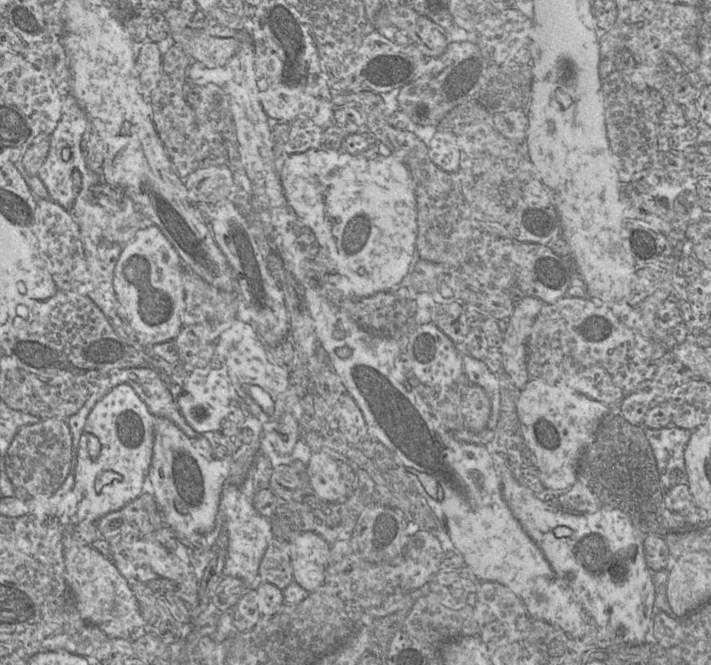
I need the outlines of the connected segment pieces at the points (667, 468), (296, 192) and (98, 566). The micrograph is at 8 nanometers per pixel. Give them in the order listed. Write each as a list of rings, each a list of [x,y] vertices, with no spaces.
[[[669,426],[660,429],[644,428],[644,432],[655,457],[663,489],[666,485],[674,486],[670,483],[670,473],[673,470],[686,473],[684,449],[692,431]]]
[[[376,143],[362,153],[350,155],[342,150],[317,149],[309,150],[304,153],[289,155],[285,158],[280,168],[280,181],[283,187],[286,201],[291,211],[314,233],[320,247],[328,252],[332,261],[332,273],[344,276],[356,297],[367,297],[373,294],[389,291],[395,288],[403,278],[410,274],[410,285],[417,293],[429,293],[436,303],[449,304],[460,302],[462,291],[467,287],[465,280],[462,278],[461,268],[452,267],[447,264],[433,263],[418,258],[412,269],[412,259],[416,255],[416,238],[417,238],[417,202],[414,190],[414,183],[410,171],[406,164],[398,157],[390,156],[391,153],[381,143]]]
[[[72,525],[63,526],[63,547],[65,561],[65,577],[70,593],[81,617],[98,627],[110,638],[134,638],[143,631],[144,621],[140,613],[138,601],[124,576],[119,572],[113,560],[109,560],[92,545],[84,544],[72,534]]]

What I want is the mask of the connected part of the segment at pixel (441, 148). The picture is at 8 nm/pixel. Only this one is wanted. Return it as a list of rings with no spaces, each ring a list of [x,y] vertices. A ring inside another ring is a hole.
[[[439,131],[433,135],[428,145],[429,156],[433,163],[455,173],[462,166],[463,153],[453,131]]]

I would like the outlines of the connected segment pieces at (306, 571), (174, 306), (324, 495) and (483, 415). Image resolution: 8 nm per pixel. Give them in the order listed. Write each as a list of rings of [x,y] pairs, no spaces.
[[[303,532],[290,542],[293,580],[309,594],[325,581],[329,550],[328,543],[315,532]]]
[[[155,225],[139,230],[123,245],[114,270],[114,290],[125,320],[145,347],[174,340],[184,322],[185,266]]]
[[[313,452],[306,471],[309,485],[317,497],[327,502],[342,502],[350,494],[342,474],[339,471],[339,462],[331,456]]]
[[[470,384],[462,396],[462,415],[465,426],[473,431],[482,431],[491,414],[491,403],[484,389],[478,385]]]

